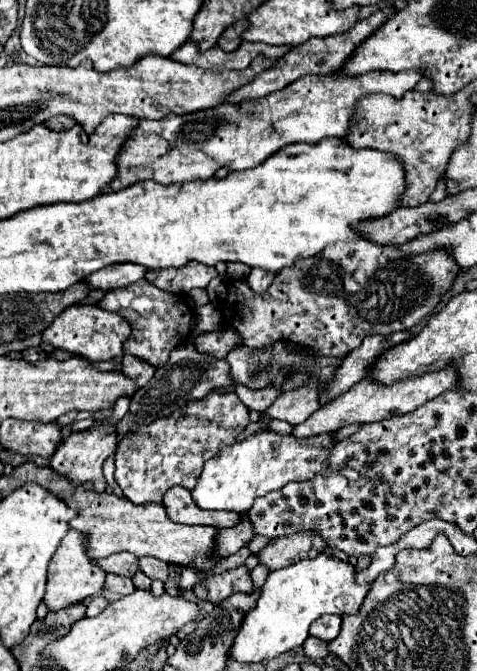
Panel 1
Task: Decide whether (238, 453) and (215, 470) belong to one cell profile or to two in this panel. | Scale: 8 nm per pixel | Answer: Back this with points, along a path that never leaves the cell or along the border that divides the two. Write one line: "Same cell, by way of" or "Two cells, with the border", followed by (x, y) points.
Same cell, by way of (241, 461)

